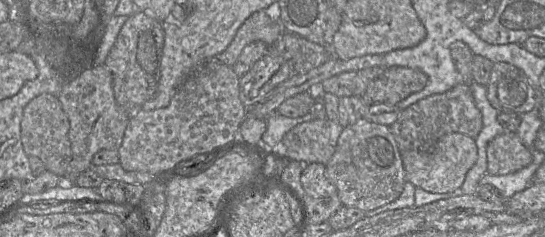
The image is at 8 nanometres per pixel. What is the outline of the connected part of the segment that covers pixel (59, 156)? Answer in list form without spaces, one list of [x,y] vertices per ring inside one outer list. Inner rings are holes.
[[[41,94],[24,108],[21,121],[21,141],[28,156],[36,156],[44,163],[46,170],[64,177],[72,159],[71,143],[68,138],[70,124],[58,96]]]

